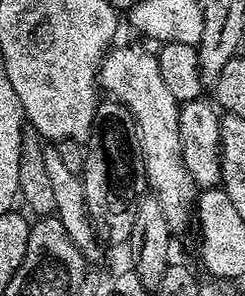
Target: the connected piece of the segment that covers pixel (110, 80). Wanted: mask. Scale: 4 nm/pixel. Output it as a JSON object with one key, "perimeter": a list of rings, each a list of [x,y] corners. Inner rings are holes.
{"perimeter":[[[112,46],[103,64],[99,67],[99,87],[107,91],[116,103],[123,103],[129,109],[129,113],[135,118],[135,124],[139,130],[139,148],[143,150],[145,161],[145,173],[147,174],[147,186],[150,194],[157,197],[157,205],[161,205],[161,213],[165,213],[165,221],[172,233],[179,233],[193,223],[193,204],[197,198],[197,188],[191,175],[185,169],[185,161],[181,153],[181,141],[179,140],[179,108],[181,103],[176,100],[169,91],[165,80],[159,72],[159,60],[154,54],[150,55],[143,47],[119,47]]]}

